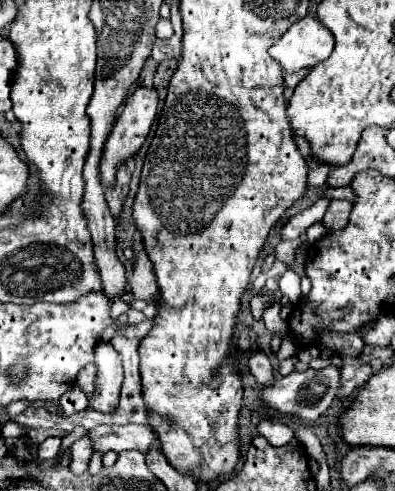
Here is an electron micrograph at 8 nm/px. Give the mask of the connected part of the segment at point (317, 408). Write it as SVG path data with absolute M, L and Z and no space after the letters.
M327 366L323 370L309 368L305 372L291 372L289 376L277 378L269 386L261 388L257 396L265 402L267 408L271 408L279 414L287 414L287 416L295 416L295 418L301 418L307 422L315 422L333 404L337 388L339 388L339 368Z

